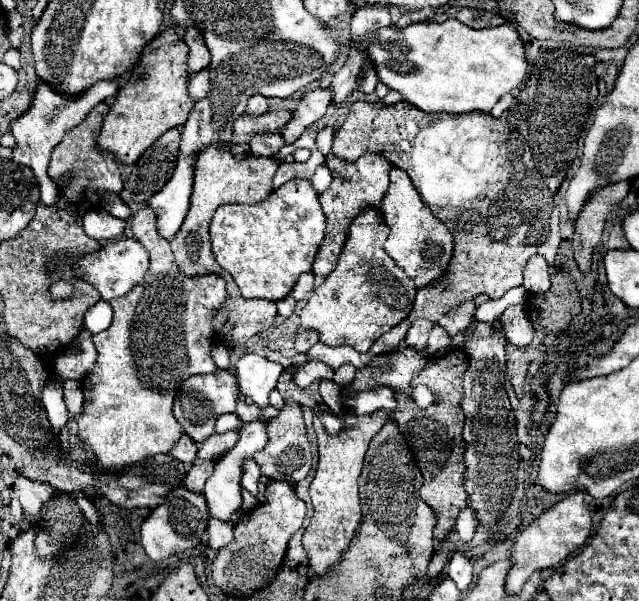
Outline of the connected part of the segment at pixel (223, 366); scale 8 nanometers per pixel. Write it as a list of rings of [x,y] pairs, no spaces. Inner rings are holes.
[[[216,342],[216,346],[212,346],[212,358],[220,370],[230,370],[230,350],[220,346],[220,342]]]

